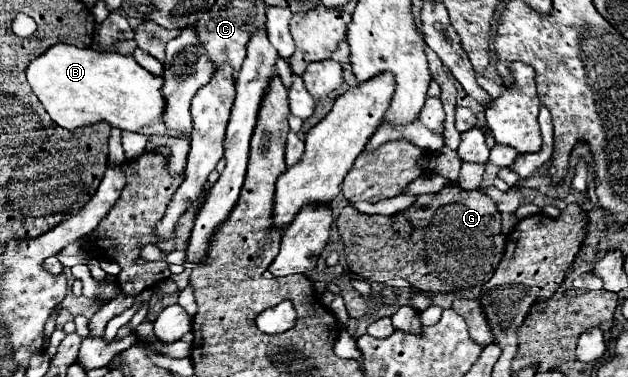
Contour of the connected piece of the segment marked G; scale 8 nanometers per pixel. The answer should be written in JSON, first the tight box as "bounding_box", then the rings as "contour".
{"bounding_box":[337,185,505,295],"contour":[[[449,185],[435,195],[419,195],[405,211],[405,217],[413,225],[413,237],[407,239],[391,229],[393,217],[363,215],[347,205],[337,217],[337,227],[345,245],[349,271],[373,283],[403,277],[415,289],[433,295],[479,287],[495,273],[503,257],[505,237],[501,235],[497,205],[483,191],[465,191]]]}

